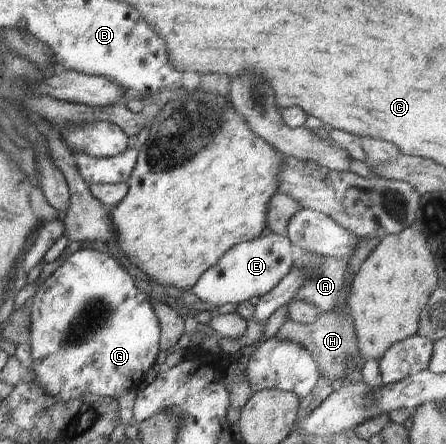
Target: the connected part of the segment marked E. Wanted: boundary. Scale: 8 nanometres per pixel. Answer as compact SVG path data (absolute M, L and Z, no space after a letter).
M274 233L267 237L257 237L249 242L235 245L225 256L217 263L215 268L211 267L206 273L203 273L191 292L202 302L218 307L220 305L241 304L250 300L252 297L261 298L270 293L285 275L288 275L294 263L295 250L286 236L279 236Z

